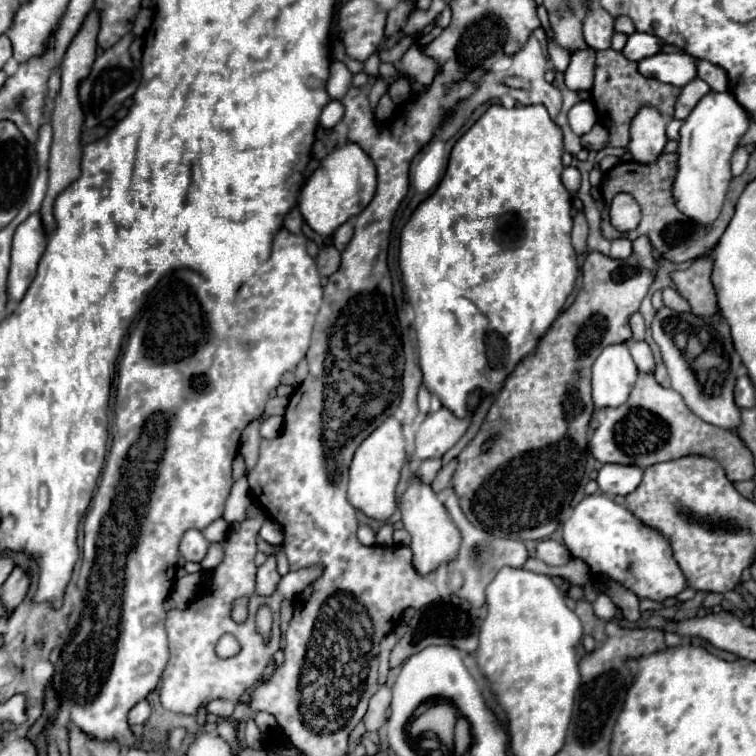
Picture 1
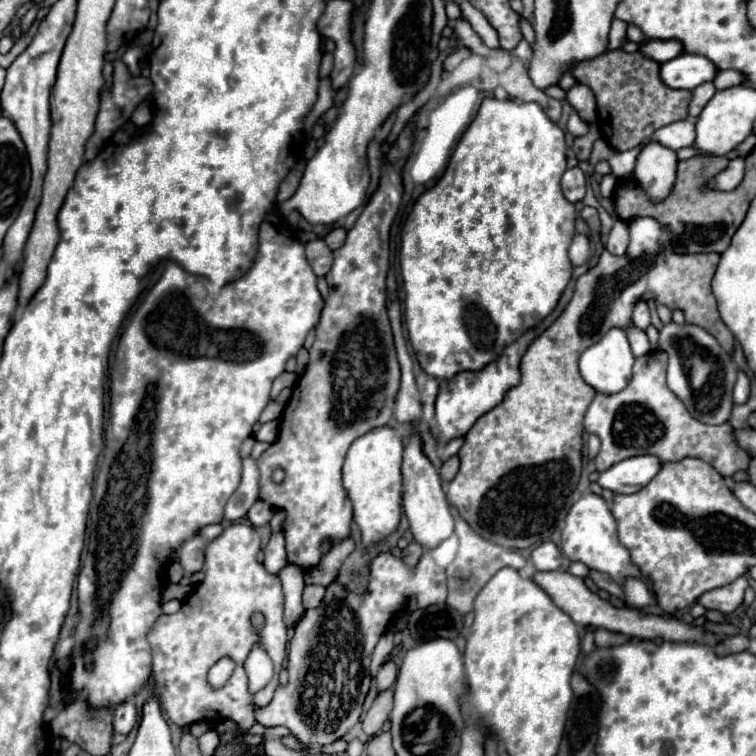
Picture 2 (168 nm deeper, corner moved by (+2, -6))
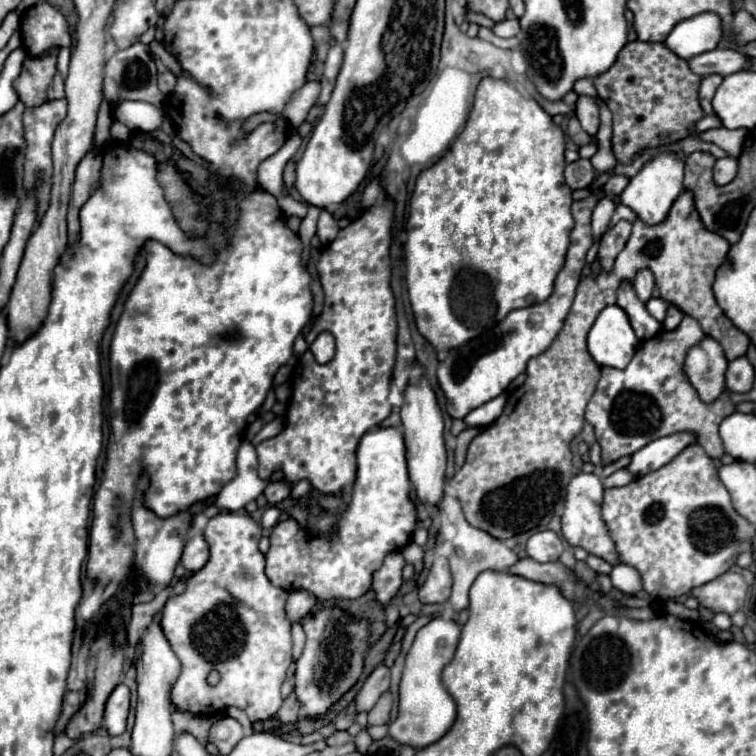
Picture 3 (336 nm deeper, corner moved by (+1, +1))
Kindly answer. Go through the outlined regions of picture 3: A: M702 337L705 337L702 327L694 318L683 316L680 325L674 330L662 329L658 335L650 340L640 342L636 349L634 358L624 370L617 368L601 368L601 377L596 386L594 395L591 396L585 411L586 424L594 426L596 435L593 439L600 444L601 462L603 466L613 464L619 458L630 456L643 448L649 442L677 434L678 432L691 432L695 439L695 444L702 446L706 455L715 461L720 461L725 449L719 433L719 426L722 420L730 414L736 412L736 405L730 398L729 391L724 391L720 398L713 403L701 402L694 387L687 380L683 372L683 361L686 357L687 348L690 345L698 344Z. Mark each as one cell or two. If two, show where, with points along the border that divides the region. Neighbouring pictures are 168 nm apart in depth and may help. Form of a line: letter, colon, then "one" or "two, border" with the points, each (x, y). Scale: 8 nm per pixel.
A: one

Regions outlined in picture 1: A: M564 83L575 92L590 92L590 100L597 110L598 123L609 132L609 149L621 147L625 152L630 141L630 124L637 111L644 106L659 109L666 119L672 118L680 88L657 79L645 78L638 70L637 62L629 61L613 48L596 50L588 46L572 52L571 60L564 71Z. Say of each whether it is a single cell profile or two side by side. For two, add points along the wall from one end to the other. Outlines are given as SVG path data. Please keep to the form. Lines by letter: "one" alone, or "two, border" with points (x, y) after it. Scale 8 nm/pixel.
A: two, border (596, 50), (593, 71), (590, 92)

